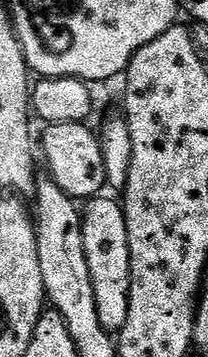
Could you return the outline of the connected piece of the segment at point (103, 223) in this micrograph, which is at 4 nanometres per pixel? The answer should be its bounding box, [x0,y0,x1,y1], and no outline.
[83,196,129,332]

